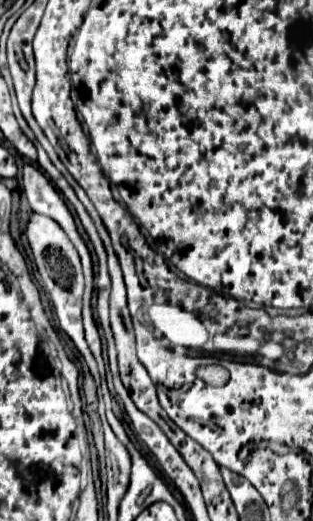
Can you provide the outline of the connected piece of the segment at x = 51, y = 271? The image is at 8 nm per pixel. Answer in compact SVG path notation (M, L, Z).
M32 213L30 215L30 223L28 223L28 229L26 229L26 235L28 235L28 241L30 241L30 247L32 247L32 253L34 253L34 263L38 267L38 273L44 281L44 289L50 297L50 301L54 303L54 311L56 311L56 317L58 317L58 323L60 323L60 329L74 341L76 349L82 353L82 357L92 373L92 377L97 385L98 390L98 413L102 422L102 428L104 430L104 440L106 451L118 451L118 461L122 457L122 451L124 451L124 463L118 463L120 469L118 469L118 483L114 483L114 489L110 491L116 491L118 487L118 499L124 497L126 489L128 489L128 483L130 483L130 455L126 451L126 447L117 439L116 435L112 431L106 416L105 405L100 392L101 377L96 367L96 361L84 341L84 328L82 322L82 300L84 293L84 275L82 271L82 265L80 265L80 257L78 257L78 251L74 249L72 241L64 235L64 231L58 227L58 223L54 223L54 219L50 217L44 217L44 215L38 215L38 213Z

